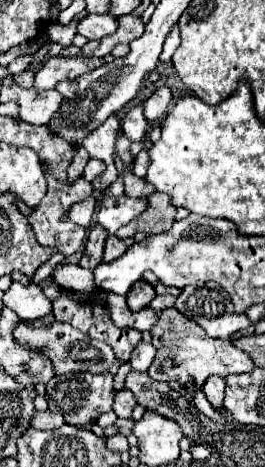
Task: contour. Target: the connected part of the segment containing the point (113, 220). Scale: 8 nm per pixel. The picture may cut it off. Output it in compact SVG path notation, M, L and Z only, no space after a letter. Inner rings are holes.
M105 196L99 204L99 224L109 232L115 234L121 226L129 224L137 214L147 208L147 198L131 198L131 196Z

